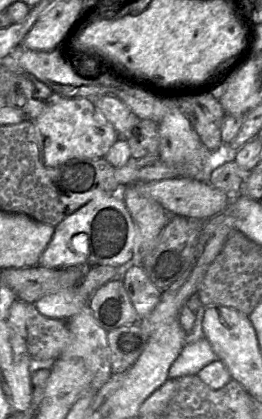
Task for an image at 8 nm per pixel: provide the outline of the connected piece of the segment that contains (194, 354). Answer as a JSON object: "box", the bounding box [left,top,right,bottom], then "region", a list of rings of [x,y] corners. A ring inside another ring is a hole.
{"box":[169,337,218,379],"region":[[[203,337],[197,342],[185,344],[180,355],[169,370],[169,378],[177,379],[186,375],[196,375],[206,365],[218,360],[209,341]]]}

